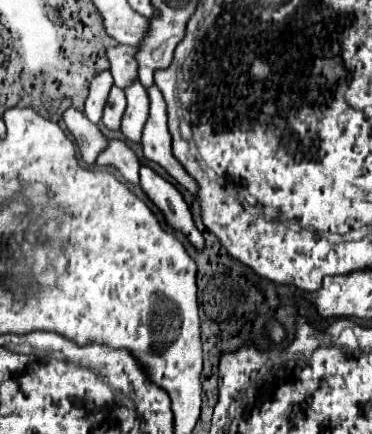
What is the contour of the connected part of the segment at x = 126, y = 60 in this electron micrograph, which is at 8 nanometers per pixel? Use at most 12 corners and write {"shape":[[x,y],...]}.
{"shape":[[130,45],[106,49],[114,83],[124,89],[136,79]]}

